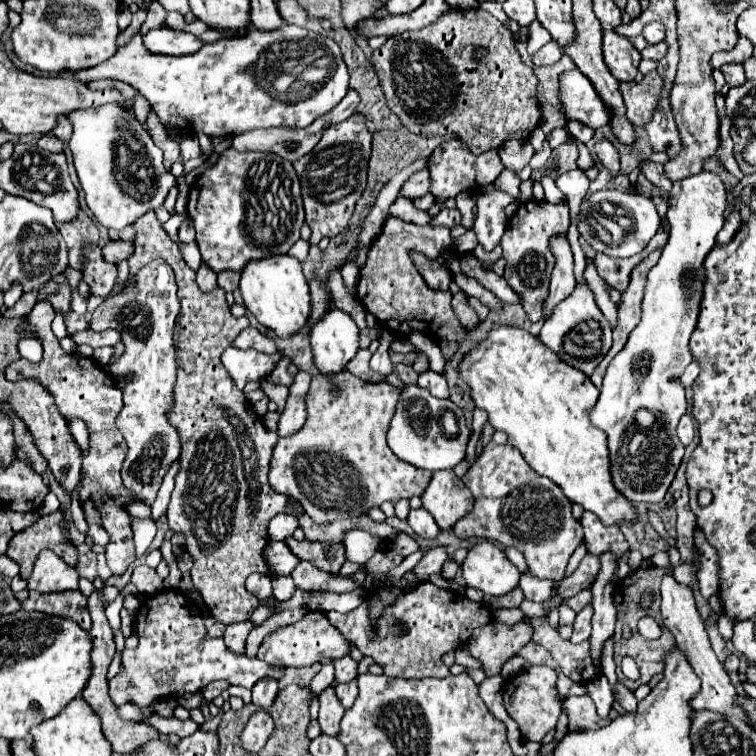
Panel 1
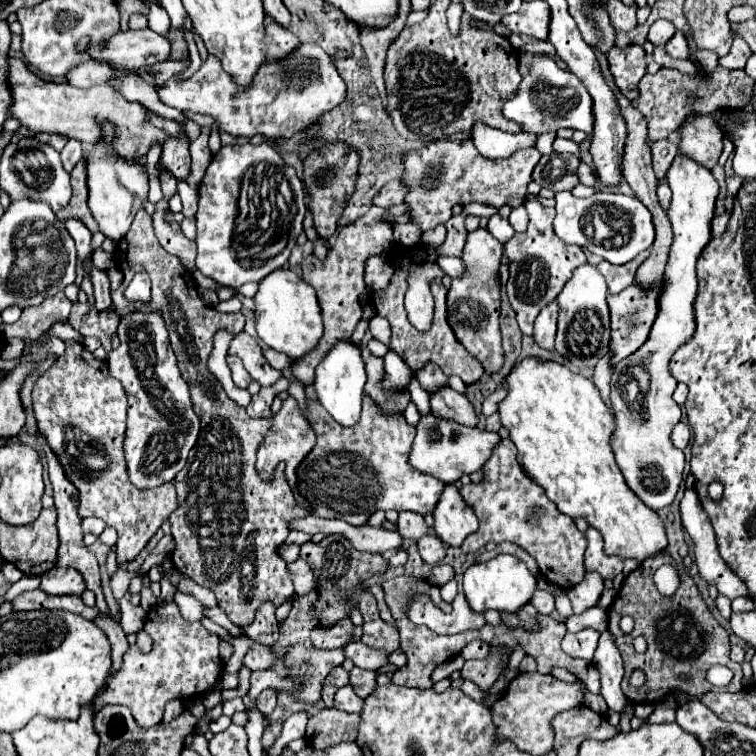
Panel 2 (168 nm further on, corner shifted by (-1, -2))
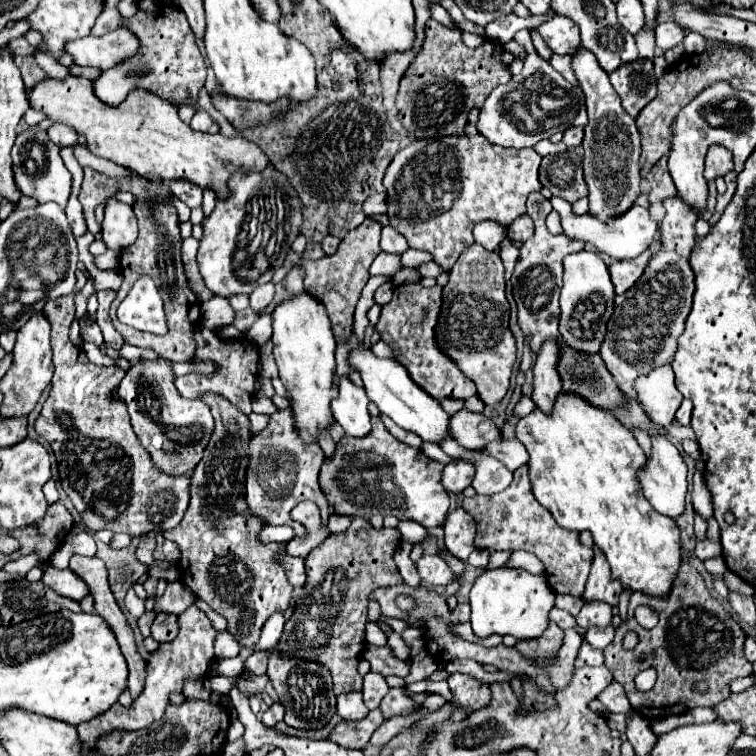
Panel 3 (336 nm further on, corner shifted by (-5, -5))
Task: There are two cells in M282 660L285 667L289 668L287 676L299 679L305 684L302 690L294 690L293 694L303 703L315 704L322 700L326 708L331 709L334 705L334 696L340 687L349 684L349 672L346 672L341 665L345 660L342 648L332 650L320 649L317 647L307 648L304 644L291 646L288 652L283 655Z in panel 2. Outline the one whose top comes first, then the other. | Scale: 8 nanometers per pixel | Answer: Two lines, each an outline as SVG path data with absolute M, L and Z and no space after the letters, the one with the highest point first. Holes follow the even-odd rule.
M297 644L289 648L282 660L285 667L289 668L287 676L297 678L305 684L302 690L294 690L295 697L303 703L315 704L321 700L321 690L328 673L333 667L341 666L345 656L342 648L308 649L304 644Z
M341 666L333 667L325 679L323 690L321 690L321 700L326 708L333 708L336 691L347 684L349 684L349 672L346 672Z

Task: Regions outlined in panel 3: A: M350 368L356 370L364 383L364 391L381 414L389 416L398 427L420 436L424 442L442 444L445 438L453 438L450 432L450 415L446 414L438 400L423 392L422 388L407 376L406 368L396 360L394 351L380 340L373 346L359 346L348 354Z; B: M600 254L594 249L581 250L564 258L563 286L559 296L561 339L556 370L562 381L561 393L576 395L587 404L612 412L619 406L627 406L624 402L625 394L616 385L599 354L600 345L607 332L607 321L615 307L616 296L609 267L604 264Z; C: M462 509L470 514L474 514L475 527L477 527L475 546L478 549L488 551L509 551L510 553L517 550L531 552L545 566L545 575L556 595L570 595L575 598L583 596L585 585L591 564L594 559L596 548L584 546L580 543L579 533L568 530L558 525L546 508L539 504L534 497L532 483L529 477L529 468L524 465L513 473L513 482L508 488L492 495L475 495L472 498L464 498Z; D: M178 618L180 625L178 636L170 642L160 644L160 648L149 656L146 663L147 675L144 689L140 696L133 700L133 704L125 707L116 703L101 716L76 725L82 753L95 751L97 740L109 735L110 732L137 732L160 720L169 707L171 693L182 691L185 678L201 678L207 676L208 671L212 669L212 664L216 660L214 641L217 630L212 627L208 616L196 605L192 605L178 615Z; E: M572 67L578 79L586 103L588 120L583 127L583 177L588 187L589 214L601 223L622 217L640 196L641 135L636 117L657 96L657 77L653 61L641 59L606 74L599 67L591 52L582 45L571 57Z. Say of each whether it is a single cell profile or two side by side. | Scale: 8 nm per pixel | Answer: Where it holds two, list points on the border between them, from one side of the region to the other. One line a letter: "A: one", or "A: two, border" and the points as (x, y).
A: two, border (371, 348), (371, 351), (380, 358), (389, 357), (395, 359)
B: two, border (560, 340), (578, 350), (598, 353)
C: one
D: one
E: two, border (609, 74), (609, 82), (617, 93), (621, 107), (634, 119)

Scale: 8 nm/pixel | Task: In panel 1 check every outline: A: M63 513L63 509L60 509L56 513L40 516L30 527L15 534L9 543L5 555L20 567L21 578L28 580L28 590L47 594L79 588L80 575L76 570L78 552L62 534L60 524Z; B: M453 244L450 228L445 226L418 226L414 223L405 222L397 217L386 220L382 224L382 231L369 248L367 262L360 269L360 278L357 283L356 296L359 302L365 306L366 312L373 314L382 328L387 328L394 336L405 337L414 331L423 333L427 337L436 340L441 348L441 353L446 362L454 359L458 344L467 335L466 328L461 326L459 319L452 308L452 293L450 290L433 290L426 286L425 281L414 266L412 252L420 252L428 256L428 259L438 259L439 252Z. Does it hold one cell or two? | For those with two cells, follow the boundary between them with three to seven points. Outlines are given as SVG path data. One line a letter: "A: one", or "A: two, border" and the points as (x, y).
A: two, border (75, 567), (47, 548), (34, 560), (28, 580)
B: one

